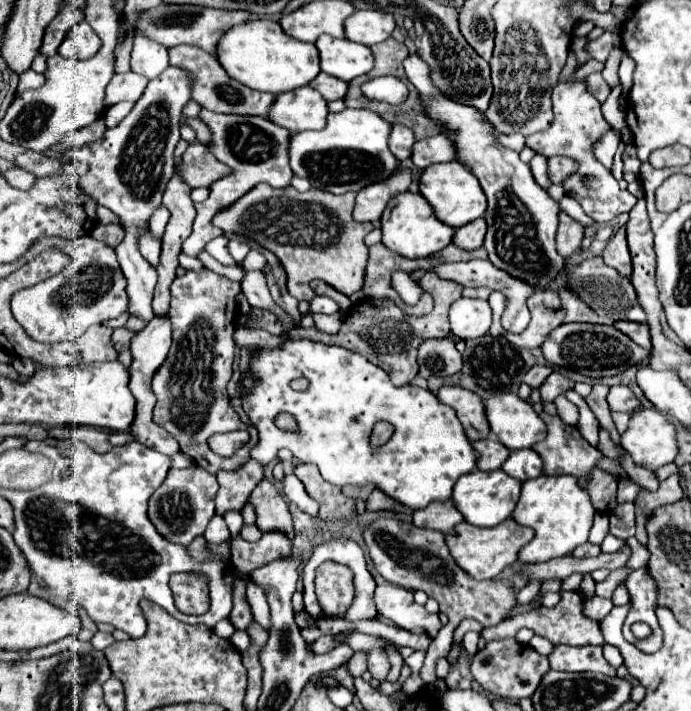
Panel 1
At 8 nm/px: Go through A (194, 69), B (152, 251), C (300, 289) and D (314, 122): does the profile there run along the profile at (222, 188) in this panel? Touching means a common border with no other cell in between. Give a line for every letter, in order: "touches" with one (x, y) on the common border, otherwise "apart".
A: touches (234, 113)
B: apart
C: touches (239, 199)
D: touches (278, 125)

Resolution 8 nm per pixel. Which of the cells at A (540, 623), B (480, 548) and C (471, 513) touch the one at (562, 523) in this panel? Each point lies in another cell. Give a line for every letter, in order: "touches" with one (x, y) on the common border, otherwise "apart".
A: apart
B: touches (529, 540)
C: touches (518, 499)

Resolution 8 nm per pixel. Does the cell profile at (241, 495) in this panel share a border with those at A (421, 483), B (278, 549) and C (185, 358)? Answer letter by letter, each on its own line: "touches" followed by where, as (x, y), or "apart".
A: touches (257, 461)
B: touches (230, 510)
C: touches (232, 469)

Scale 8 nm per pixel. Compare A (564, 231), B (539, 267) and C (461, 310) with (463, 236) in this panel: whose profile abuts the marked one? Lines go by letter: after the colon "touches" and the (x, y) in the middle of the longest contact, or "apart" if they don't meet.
A: apart
B: touches (485, 230)
C: apart

